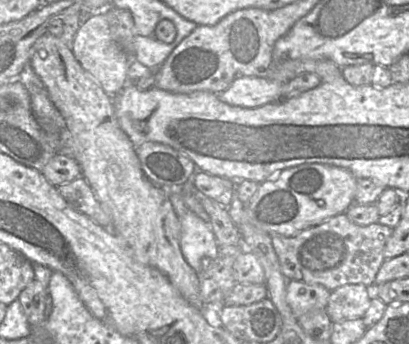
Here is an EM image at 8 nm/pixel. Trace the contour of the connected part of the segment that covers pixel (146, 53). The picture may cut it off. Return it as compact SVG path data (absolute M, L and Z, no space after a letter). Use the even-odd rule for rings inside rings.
M135 36L132 60L151 69L161 67L176 46L180 43L164 43L155 37Z

